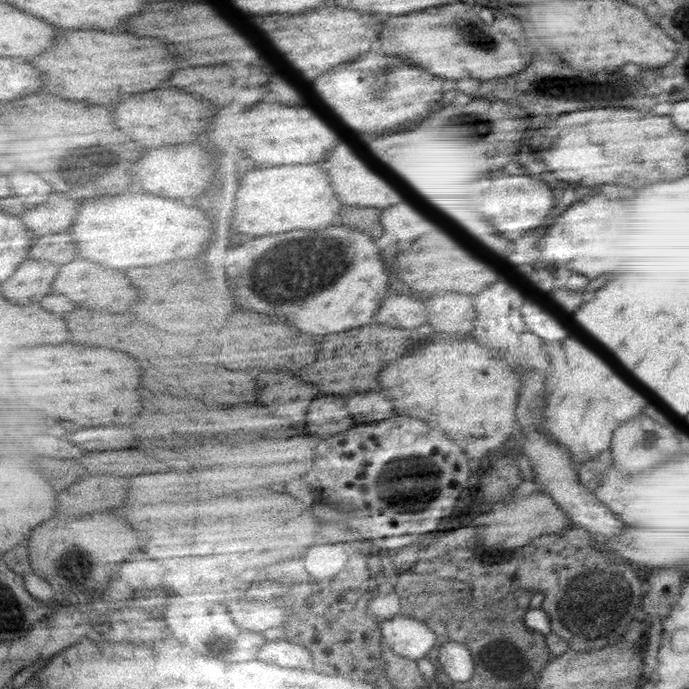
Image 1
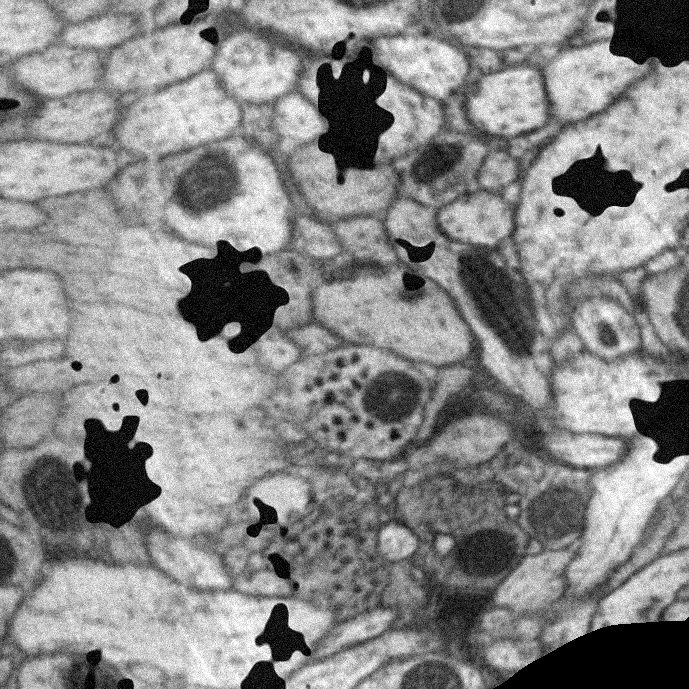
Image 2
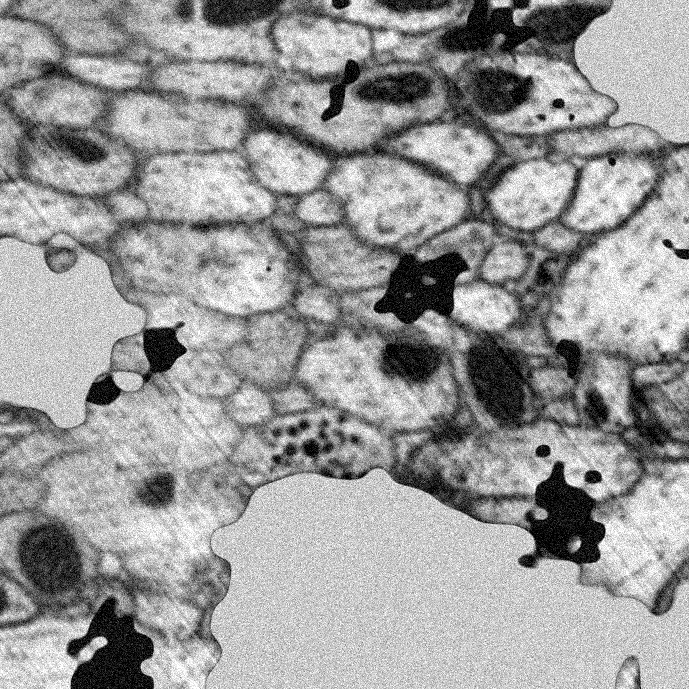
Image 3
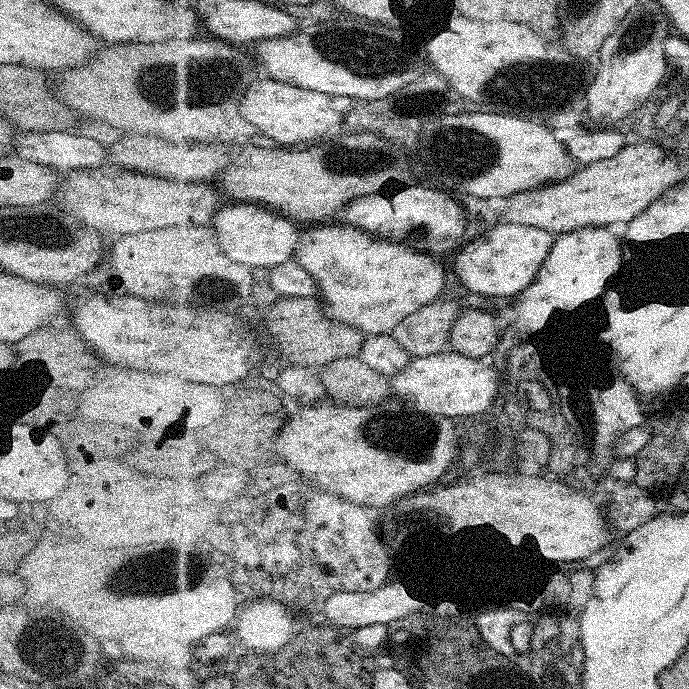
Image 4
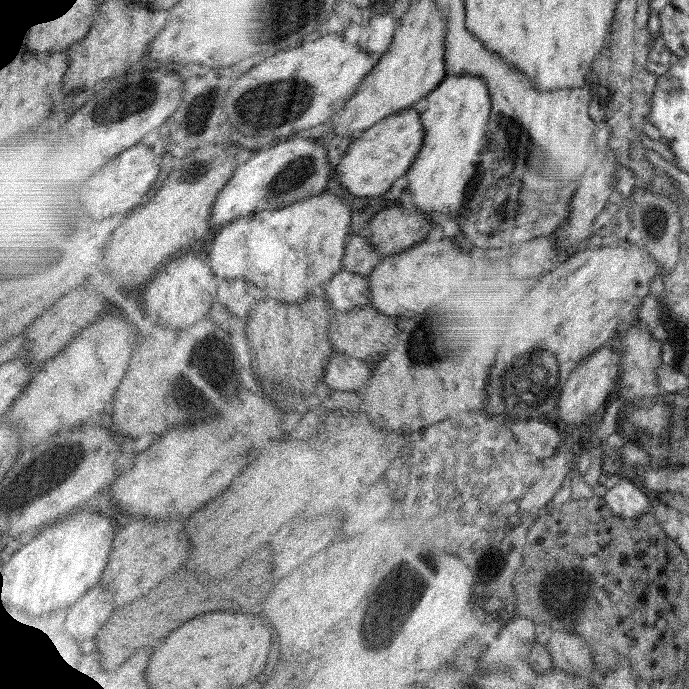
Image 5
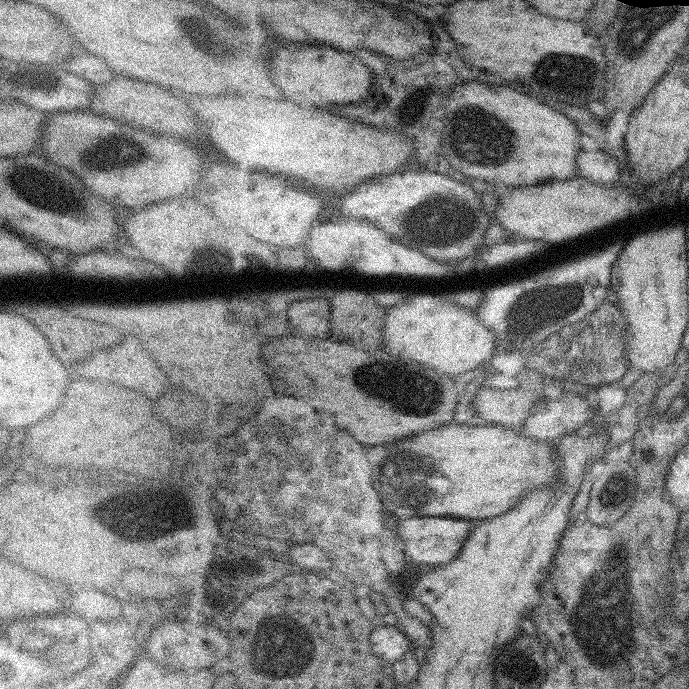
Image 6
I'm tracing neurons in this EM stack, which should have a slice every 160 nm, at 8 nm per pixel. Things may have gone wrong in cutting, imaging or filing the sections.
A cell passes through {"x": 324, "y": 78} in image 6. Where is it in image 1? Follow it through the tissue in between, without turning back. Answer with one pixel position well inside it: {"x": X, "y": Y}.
{"x": 373, "y": 93}

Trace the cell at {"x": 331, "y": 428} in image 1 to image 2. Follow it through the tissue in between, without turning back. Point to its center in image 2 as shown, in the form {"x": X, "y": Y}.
{"x": 276, "y": 349}

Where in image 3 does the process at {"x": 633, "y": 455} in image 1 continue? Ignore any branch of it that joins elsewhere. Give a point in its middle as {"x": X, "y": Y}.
{"x": 606, "y": 390}

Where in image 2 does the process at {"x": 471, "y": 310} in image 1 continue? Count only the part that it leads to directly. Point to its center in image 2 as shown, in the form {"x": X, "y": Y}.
{"x": 366, "y": 241}

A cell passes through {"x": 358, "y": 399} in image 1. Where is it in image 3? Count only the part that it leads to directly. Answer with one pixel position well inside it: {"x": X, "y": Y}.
{"x": 294, "y": 398}

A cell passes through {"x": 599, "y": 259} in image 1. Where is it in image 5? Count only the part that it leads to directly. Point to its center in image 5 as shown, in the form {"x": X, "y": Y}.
{"x": 382, "y": 155}

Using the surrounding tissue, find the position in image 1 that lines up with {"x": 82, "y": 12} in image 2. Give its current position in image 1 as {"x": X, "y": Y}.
{"x": 168, "y": 56}

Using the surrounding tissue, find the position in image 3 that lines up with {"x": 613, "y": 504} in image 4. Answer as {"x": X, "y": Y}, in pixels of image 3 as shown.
{"x": 611, "y": 445}

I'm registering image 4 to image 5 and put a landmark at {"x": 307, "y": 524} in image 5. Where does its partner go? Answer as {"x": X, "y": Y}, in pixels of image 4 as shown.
{"x": 143, "y": 448}

